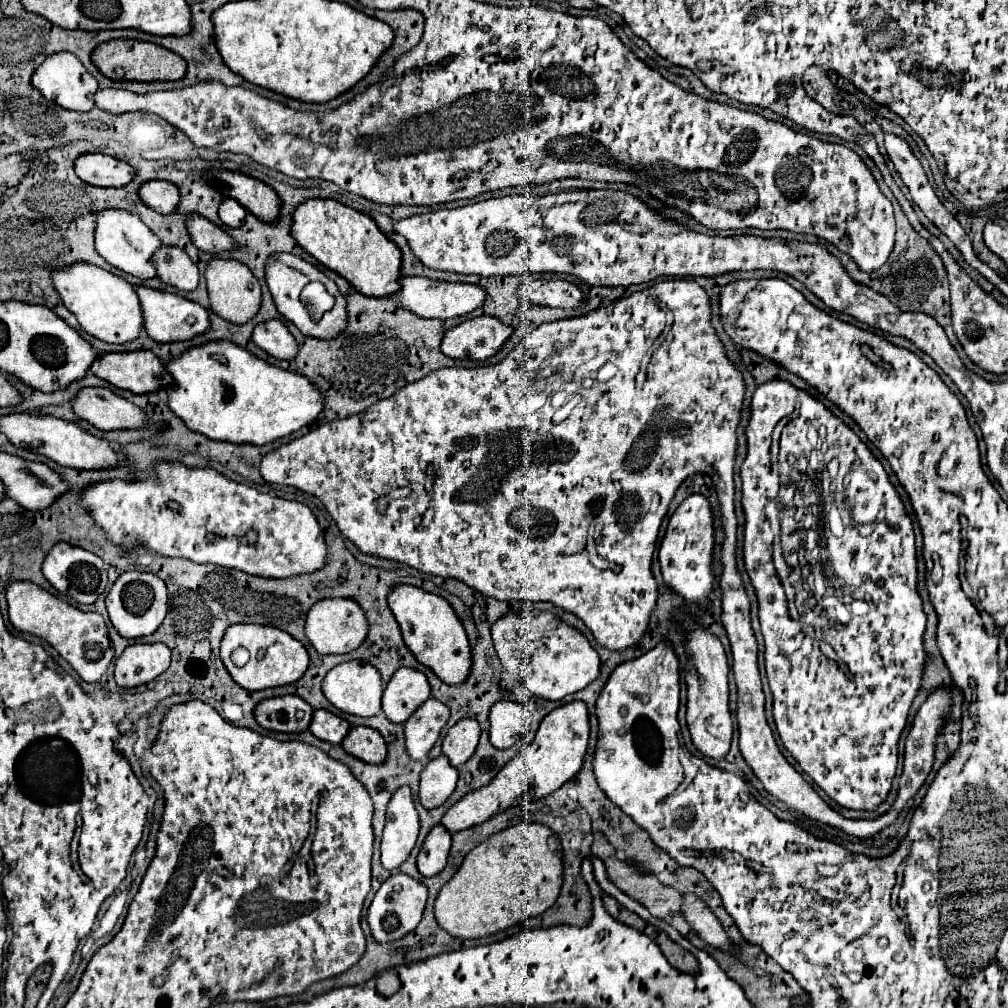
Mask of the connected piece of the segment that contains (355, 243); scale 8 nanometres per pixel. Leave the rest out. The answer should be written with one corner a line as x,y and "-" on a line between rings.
312,199
298,205
292,235
312,257
348,279
358,293
366,297
390,297
398,291
398,279
402,277
400,249
378,229
372,217
342,205
340,201

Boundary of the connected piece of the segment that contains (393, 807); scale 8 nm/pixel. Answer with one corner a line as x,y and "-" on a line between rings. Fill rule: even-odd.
400,787
388,803
386,827
382,837
382,865
388,871
396,871
408,859
418,831
418,811
414,807
410,787

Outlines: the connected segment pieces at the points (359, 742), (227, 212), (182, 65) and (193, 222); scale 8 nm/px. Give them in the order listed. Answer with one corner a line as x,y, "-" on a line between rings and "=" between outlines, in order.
352,727
342,747
346,753
370,765
378,765
386,761
386,743
382,735
370,727
=
226,197
226,199
222,201
218,213
220,213
220,219
224,221
224,225
228,225
228,227
240,227
240,225
242,225
242,219
246,217
248,211
246,211
236,199
=
114,39
106,41
94,51
94,63
108,79
124,81
178,81
186,75
186,61
154,43
144,43
136,39
=
192,215
192,219
186,219
186,225
198,249
214,253
214,255
234,249
234,239
230,239
230,235
224,229
210,223
208,219

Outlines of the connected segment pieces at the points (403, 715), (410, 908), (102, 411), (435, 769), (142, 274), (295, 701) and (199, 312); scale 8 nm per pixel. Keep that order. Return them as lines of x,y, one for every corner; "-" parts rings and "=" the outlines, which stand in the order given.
402,667
388,681
382,697
382,709
392,723
404,723
430,697
430,685
424,673
=
400,873
400,877
390,877
382,883
382,887
378,889
378,893
374,895
372,903
368,909
368,925
371,930
372,937
378,943
390,943
396,939
402,939
406,933
410,933
412,929
416,929
416,925
422,919
422,911
426,905
426,887
=
86,387
70,403
74,413
102,431
112,429
142,429
146,415
128,399
116,395
108,387
=
444,755
432,759
420,775
418,799
422,807
426,809
440,807
454,793
456,781
458,781
458,771
450,765
450,761
=
110,209
102,211
98,215
98,227
96,227
96,251
116,269
130,273
140,279
152,279
156,277
156,267
152,265
152,255
158,251
162,241
142,223
142,219
134,213
=
284,695
258,703
256,721
270,731
300,733
308,729
312,713
314,709
298,695
=
138,287
136,293
140,297
140,305
142,305
142,311
144,311
146,333
158,343
188,341
188,339
192,339
196,335
202,335
210,329
208,309
204,309
202,305
198,305
194,301
188,301
188,299
184,299
180,295
174,295
174,293
148,289
148,287

